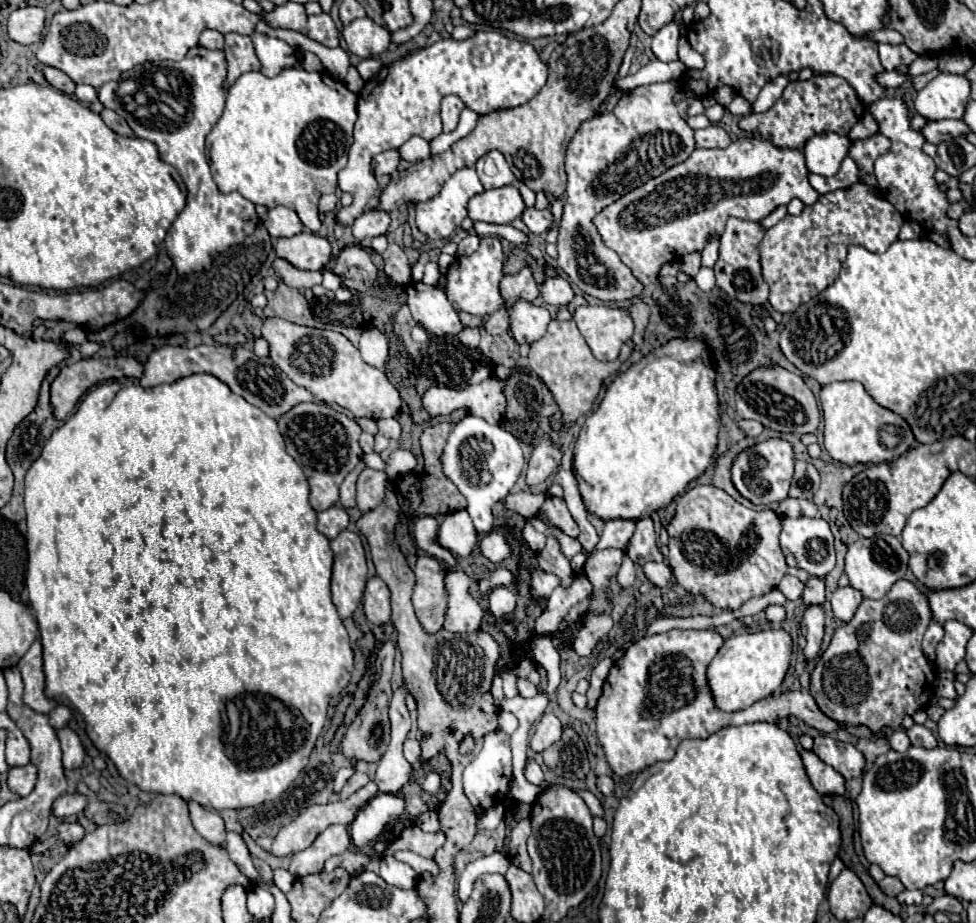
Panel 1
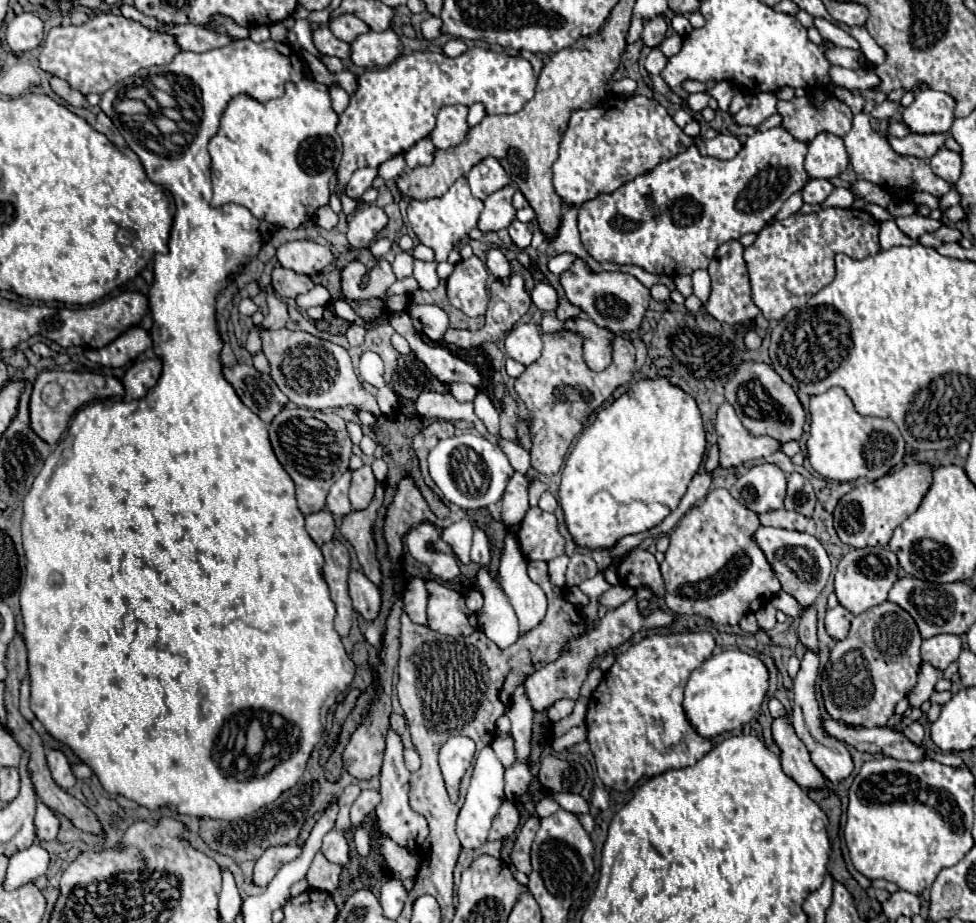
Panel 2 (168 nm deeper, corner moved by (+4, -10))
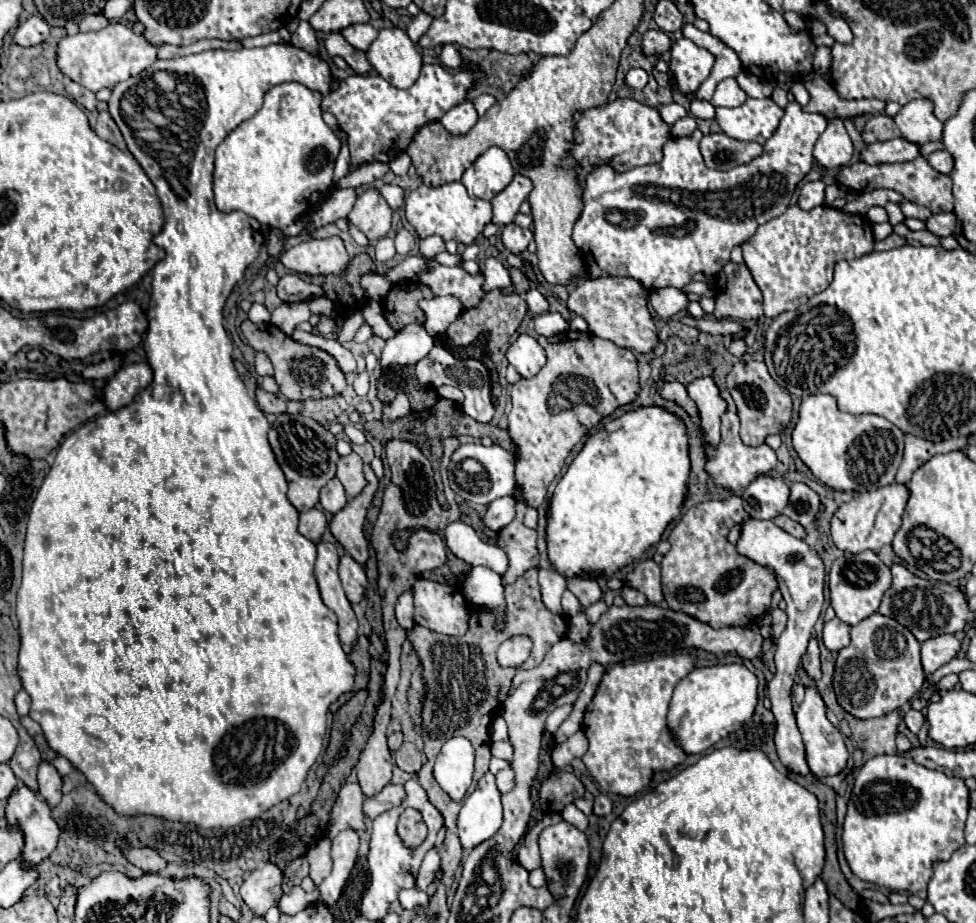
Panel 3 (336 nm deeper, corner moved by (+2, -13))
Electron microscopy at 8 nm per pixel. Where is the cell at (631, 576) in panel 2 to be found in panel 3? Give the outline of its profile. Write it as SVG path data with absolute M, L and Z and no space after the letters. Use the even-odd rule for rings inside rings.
M647 558L641 560L625 578L625 584L629 588L635 588L647 596L651 604L661 604L663 602L663 592L661 592L661 572L659 566Z

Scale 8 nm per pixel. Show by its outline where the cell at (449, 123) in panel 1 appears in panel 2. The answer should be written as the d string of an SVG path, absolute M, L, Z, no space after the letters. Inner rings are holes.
M447 105L441 107L437 115L437 127L431 133L431 141L437 149L449 149L463 141L467 135L467 107L465 105Z

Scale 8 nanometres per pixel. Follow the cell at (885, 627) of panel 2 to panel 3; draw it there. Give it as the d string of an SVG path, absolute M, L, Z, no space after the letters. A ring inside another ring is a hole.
M871 614L867 620L851 628L851 644L839 650L833 686L839 704L857 718L879 718L895 708L905 706L919 694L925 672L919 660L917 638L897 620Z

